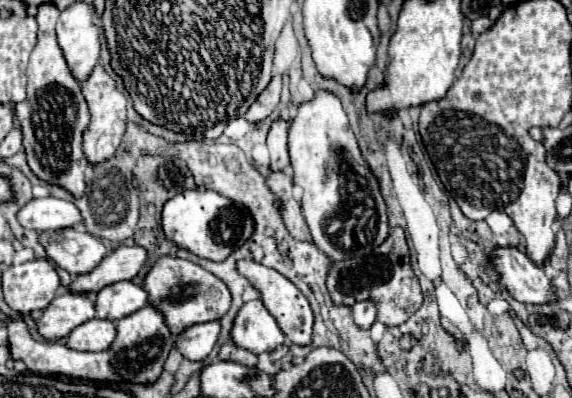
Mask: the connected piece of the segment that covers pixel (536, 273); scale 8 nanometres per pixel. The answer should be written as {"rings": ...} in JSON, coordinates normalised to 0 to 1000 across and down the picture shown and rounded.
{"rings":[[[899,621],[888,626],[867,626],[864,631],[864,671],[867,681],[878,691],[878,711],[885,716],[885,726],[892,731],[892,741],[902,756],[913,761],[930,761],[930,766],[951,766],[951,761],[969,761],[972,756],[972,721],[965,716],[965,706],[955,696],[948,671],[937,671],[916,636],[909,636]]]}

